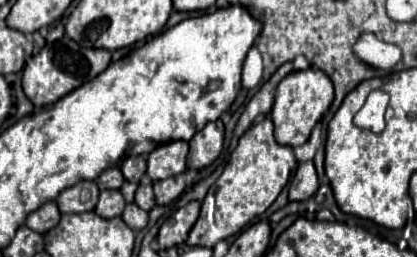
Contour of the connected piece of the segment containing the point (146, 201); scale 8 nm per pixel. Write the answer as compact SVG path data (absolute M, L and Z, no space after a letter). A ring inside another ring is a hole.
M151 183L149 185L139 185L139 189L135 193L135 203L145 211L149 211L155 205L155 195L153 195L153 185Z

